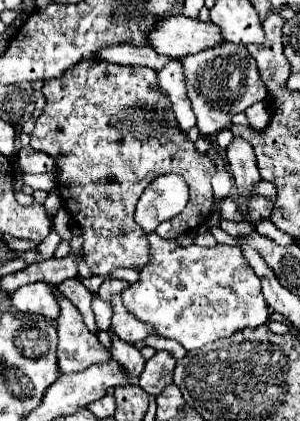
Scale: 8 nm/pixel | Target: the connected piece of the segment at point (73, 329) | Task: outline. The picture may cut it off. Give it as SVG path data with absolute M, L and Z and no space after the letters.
M53 289L53 295L59 303L59 317L57 317L57 365L61 373L83 371L93 363L105 363L111 353L101 347L97 335L87 331L83 317L79 311L69 303L69 299L59 291Z

